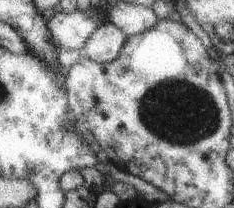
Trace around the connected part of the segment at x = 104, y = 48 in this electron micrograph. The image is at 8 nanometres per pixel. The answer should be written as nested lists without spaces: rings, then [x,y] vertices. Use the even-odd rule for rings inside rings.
[[[106,23],[97,28],[93,36],[87,40],[81,55],[102,64],[111,63],[120,56],[122,47],[129,38],[114,23]]]

